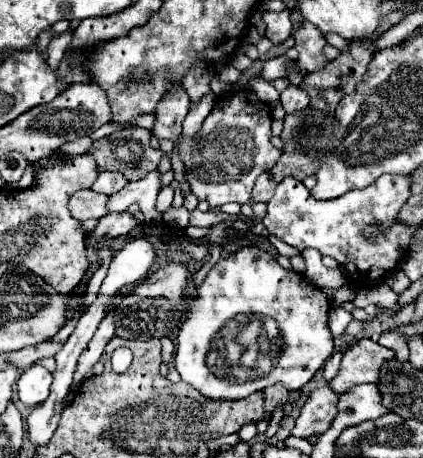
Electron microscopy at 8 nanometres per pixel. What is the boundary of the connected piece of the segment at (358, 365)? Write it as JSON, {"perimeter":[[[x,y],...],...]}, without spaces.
{"perimeter":[[[364,337],[354,347],[345,351],[340,373],[330,381],[330,385],[333,390],[342,394],[357,384],[377,383],[382,363],[390,361],[392,357],[392,349],[386,349]]]}

